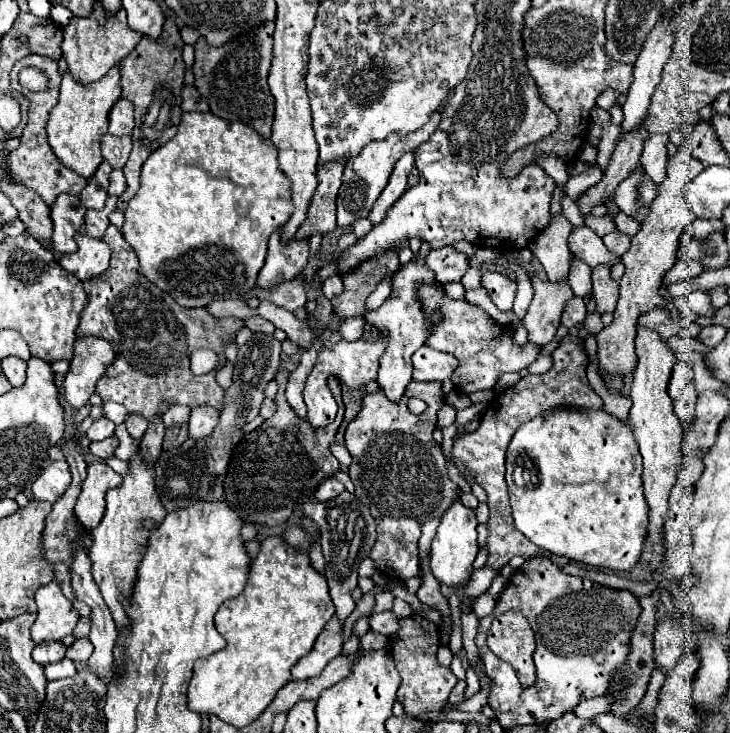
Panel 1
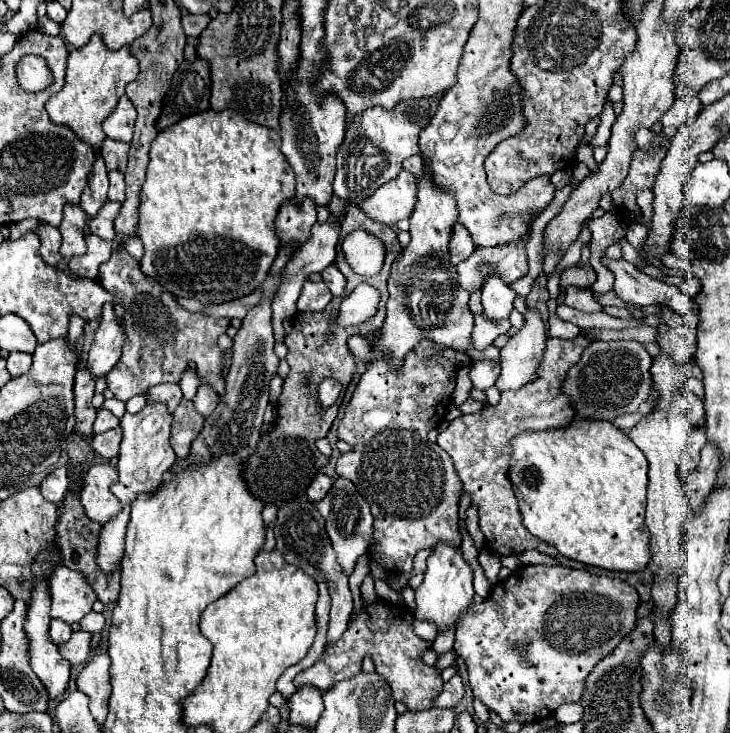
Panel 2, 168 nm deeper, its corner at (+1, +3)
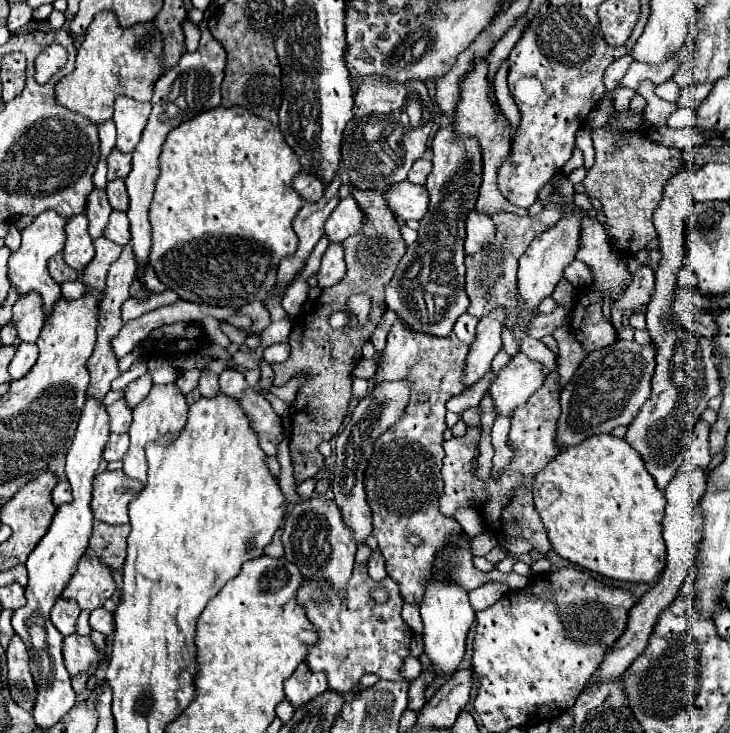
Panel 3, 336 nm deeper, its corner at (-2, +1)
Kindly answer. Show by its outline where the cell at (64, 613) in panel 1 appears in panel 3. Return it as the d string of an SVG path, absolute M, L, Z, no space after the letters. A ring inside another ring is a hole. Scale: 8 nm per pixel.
M86 551L80 557L76 573L72 575L62 595L66 599L76 599L80 609L94 611L102 607L108 597L112 597L114 589L116 583L108 567L98 561L98 555L94 551Z

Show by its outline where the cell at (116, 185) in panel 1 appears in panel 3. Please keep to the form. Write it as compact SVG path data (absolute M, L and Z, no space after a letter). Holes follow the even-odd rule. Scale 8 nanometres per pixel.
M116 179L116 181L110 181L108 187L106 187L106 195L108 195L108 201L112 205L112 209L116 211L126 211L128 209L128 193L126 193L126 185L122 179Z

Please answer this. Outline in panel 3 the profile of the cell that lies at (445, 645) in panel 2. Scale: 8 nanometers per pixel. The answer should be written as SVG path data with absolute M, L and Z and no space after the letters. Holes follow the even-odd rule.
M428 667L428 671L424 671L424 673L422 673L418 679L414 679L412 685L410 685L410 691L408 691L408 709L412 709L412 711L420 711L422 705L426 703L426 701L424 701L424 689L426 689L426 685L430 683L430 679L428 679L426 675L432 675L432 667Z

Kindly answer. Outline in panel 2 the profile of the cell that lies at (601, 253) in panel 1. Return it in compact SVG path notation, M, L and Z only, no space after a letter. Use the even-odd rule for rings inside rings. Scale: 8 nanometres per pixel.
M607 255L601 257L601 265L607 267L611 273L615 273L615 291L617 295L633 305L655 305L655 303L667 303L675 313L691 315L695 309L695 303L687 299L675 285L667 285L663 281L651 279L649 275L635 269L625 259L609 259Z

